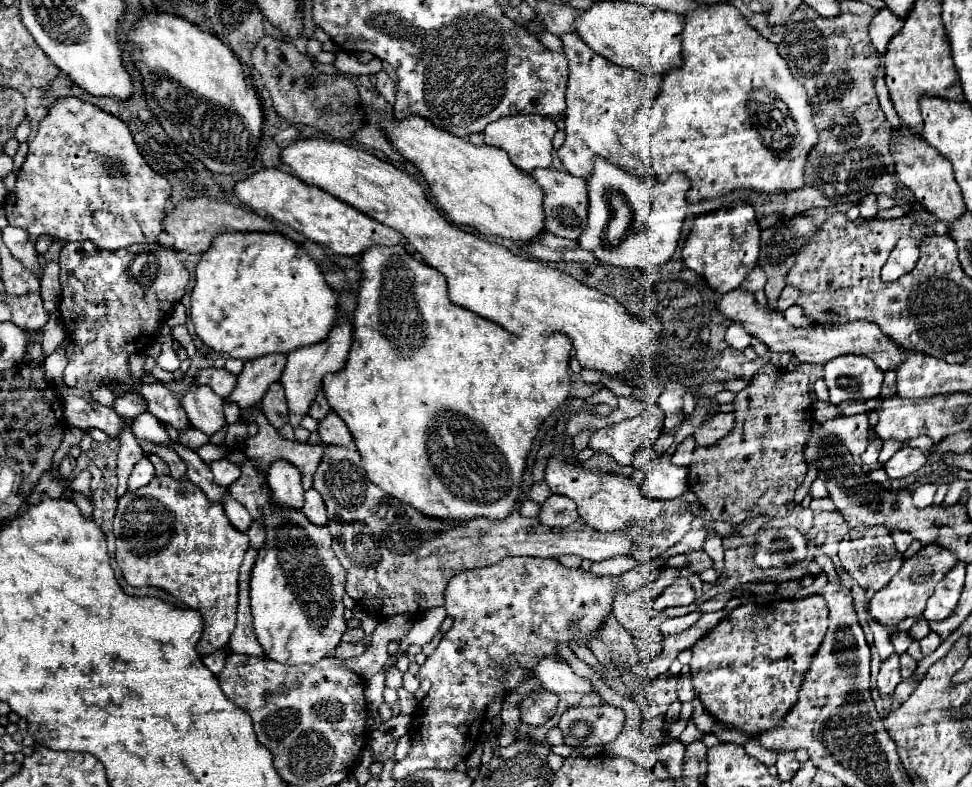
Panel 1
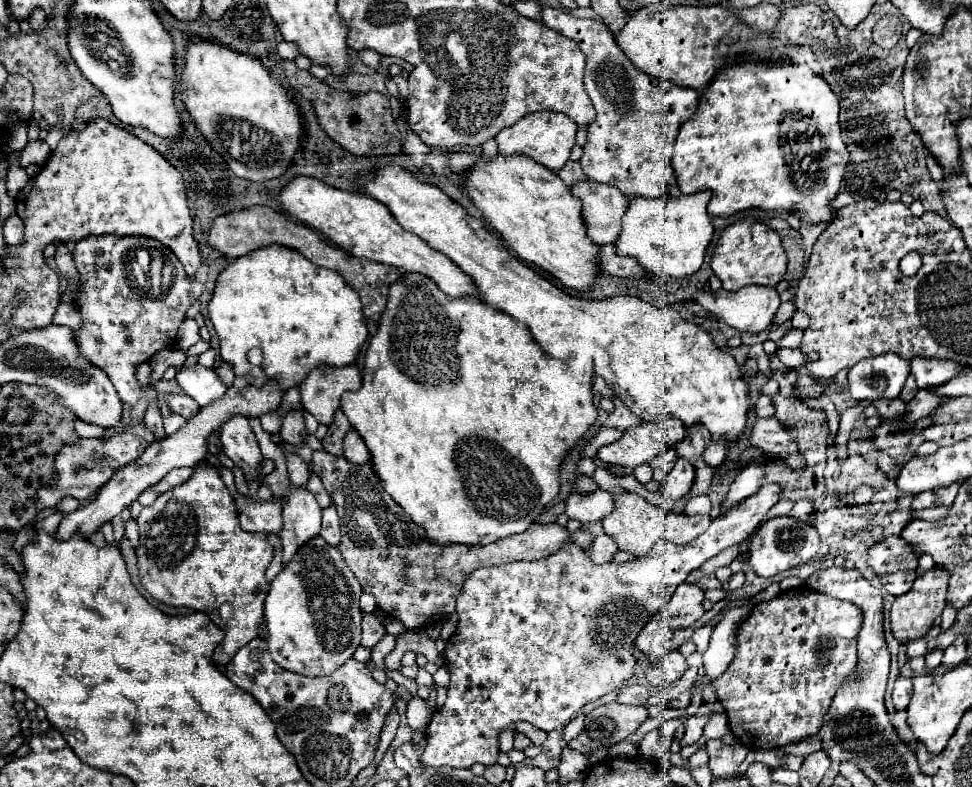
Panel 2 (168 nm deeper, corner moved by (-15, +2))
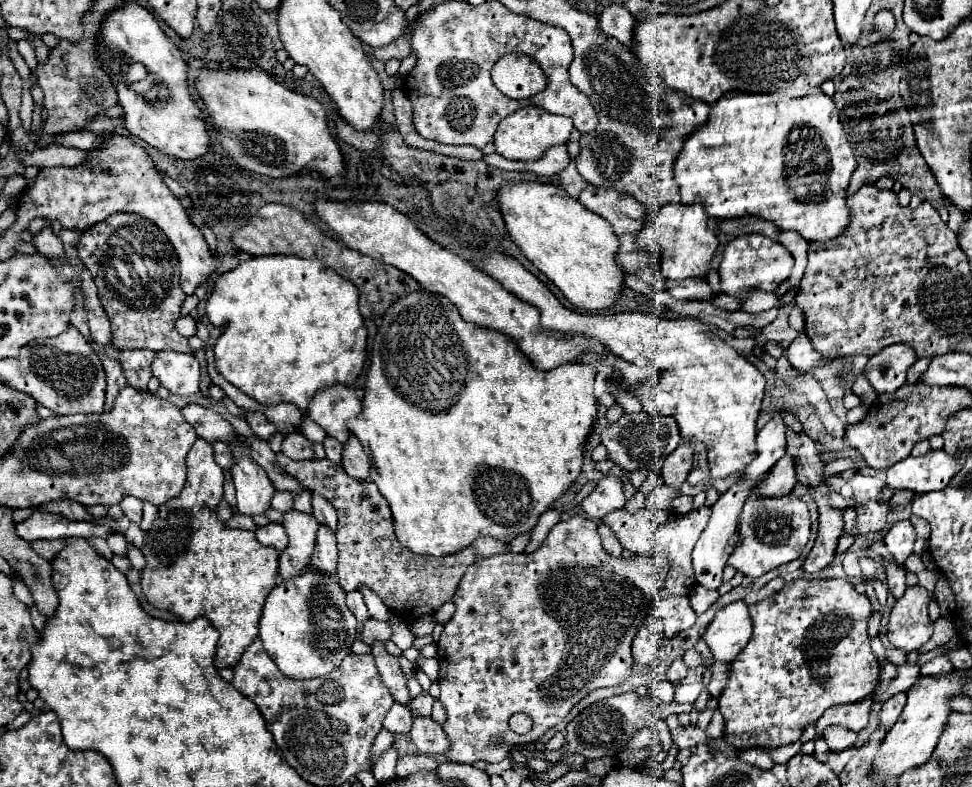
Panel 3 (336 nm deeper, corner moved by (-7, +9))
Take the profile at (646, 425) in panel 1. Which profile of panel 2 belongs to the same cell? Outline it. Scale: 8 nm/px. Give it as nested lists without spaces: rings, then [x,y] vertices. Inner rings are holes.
[[[667,418],[663,422],[645,422],[627,428],[619,440],[599,448],[597,458],[607,464],[637,468],[639,464],[651,462],[667,448],[681,442],[683,436],[685,428],[675,418]]]

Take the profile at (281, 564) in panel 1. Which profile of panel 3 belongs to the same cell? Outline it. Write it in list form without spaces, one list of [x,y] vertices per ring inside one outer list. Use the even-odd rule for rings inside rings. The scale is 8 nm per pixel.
[[[313,567],[289,583],[277,585],[263,607],[259,639],[279,671],[291,679],[315,679],[335,671],[351,653],[355,617],[345,605],[345,591],[335,577],[315,573]]]

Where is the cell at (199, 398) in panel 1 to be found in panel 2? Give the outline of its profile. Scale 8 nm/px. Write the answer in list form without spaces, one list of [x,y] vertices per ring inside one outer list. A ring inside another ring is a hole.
[[[237,414],[231,416],[223,428],[219,430],[221,436],[221,444],[223,444],[223,452],[239,466],[243,468],[247,478],[257,476],[257,466],[261,462],[261,452],[259,452],[259,444],[255,440],[255,434],[247,422],[245,416]]]

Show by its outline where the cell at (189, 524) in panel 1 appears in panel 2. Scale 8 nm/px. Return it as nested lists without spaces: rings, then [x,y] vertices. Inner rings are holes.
[[[197,464],[197,472],[185,484],[161,494],[151,506],[143,506],[137,524],[141,534],[137,546],[137,568],[143,588],[163,604],[189,606],[209,614],[209,618],[225,630],[225,638],[215,648],[213,660],[217,664],[227,664],[239,648],[257,636],[257,626],[263,622],[263,602],[269,592],[265,568],[273,558],[273,548],[267,544],[265,536],[243,532],[227,486],[219,472],[207,464]]]

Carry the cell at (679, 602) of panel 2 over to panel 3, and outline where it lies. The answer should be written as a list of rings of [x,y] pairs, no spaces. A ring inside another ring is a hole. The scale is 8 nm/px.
[[[669,595],[659,599],[657,603],[657,615],[665,623],[665,639],[673,639],[685,629],[691,629],[697,615],[689,605],[689,597]]]

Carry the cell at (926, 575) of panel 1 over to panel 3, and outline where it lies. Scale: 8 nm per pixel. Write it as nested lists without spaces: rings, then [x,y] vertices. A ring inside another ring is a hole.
[[[921,585],[909,587],[905,595],[895,603],[887,631],[887,639],[893,647],[911,653],[931,639],[933,623],[927,615],[927,605],[929,595]]]

